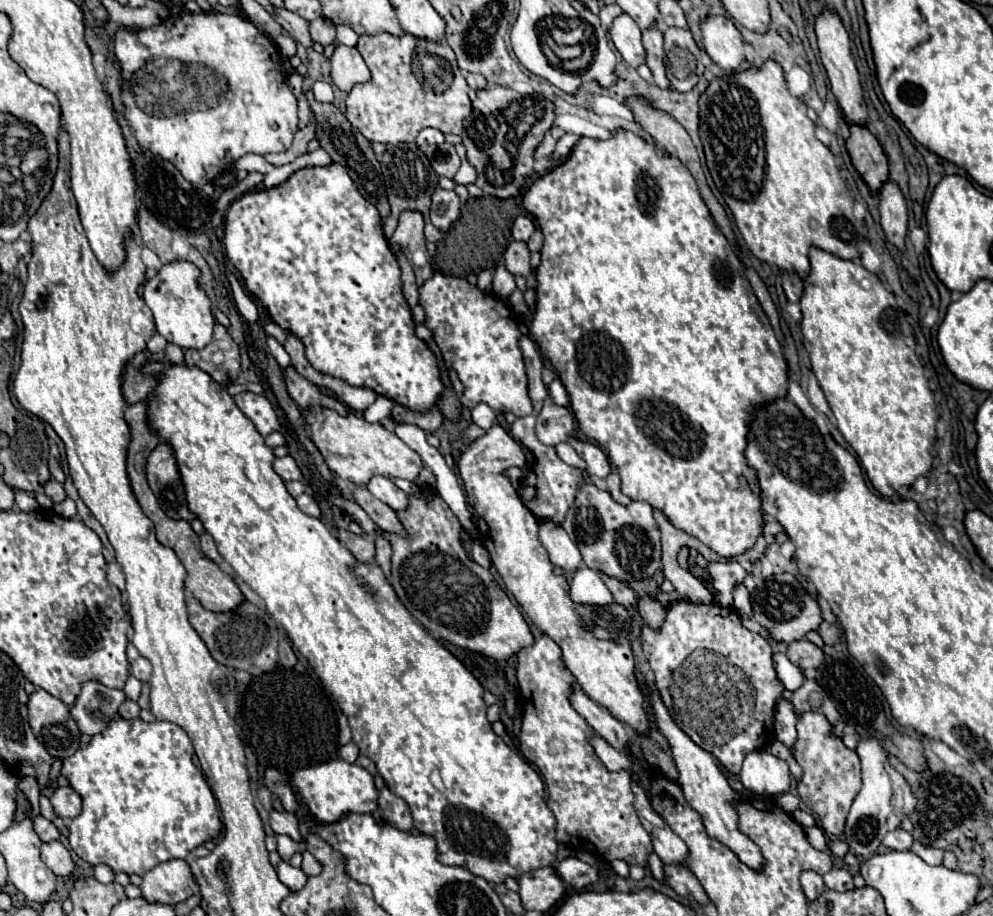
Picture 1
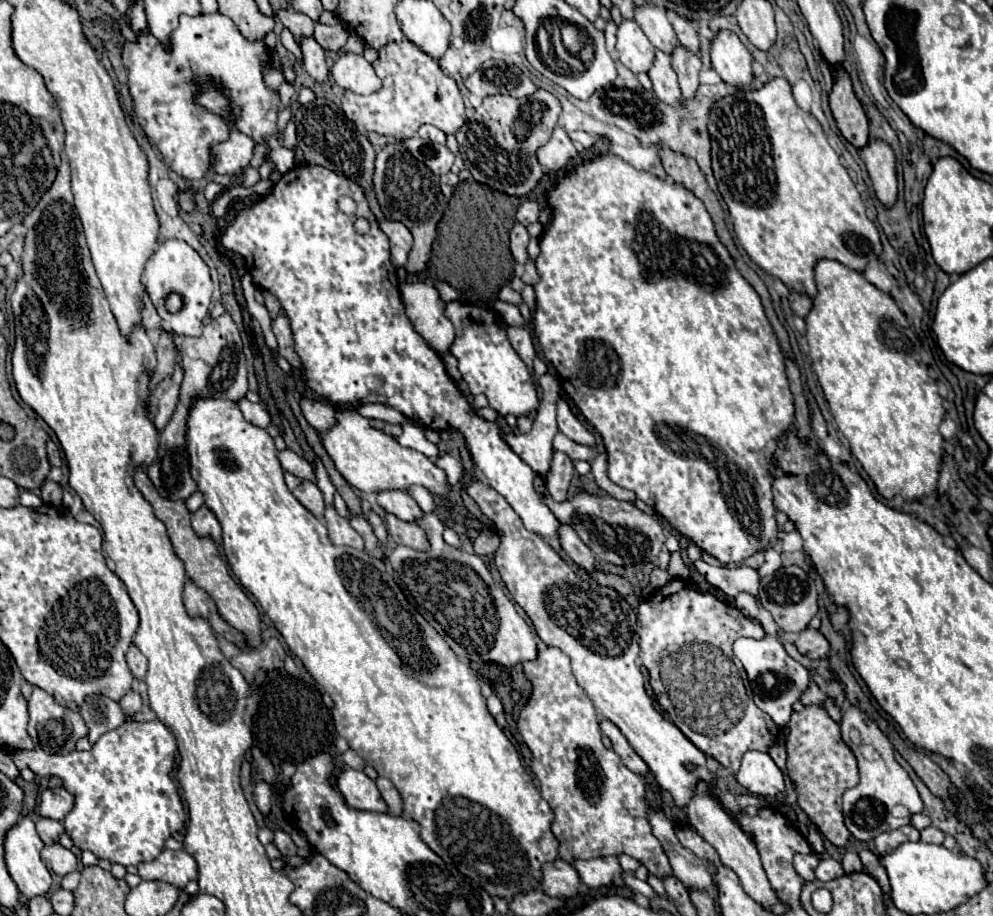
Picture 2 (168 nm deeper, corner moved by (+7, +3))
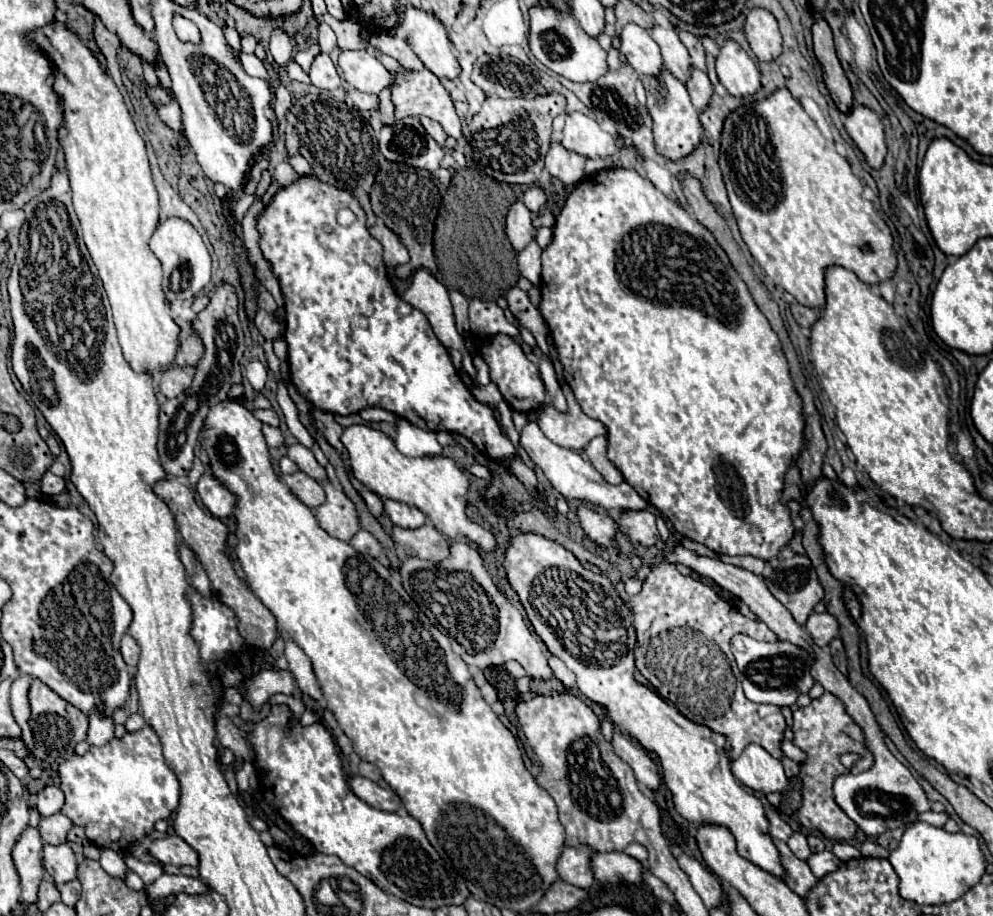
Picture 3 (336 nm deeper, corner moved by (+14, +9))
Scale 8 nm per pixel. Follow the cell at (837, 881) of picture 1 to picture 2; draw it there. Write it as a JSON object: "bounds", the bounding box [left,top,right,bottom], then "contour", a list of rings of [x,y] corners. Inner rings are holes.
{"bounds":[816,858,844,882],"contour":[[[832,858],[822,860],[820,866],[816,868],[816,878],[822,880],[822,882],[836,880],[836,878],[840,878],[840,876],[844,876],[844,870],[842,870],[842,866],[840,866],[836,860],[832,860]]]}

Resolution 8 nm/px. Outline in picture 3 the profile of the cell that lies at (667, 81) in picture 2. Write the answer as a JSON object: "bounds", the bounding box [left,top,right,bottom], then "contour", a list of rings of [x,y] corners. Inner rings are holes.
{"bounds":[641,70,705,162],"contour":[[[665,70],[661,76],[643,76],[641,82],[647,92],[647,110],[653,120],[653,140],[657,152],[673,162],[683,160],[701,144],[705,132],[699,120],[701,112],[691,104],[685,84],[681,84],[671,72]]]}

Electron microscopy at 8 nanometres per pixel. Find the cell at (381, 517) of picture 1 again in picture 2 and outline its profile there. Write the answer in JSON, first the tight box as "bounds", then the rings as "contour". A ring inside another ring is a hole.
{"bounds":[384,514,428,550],"contour":[[[386,514],[384,522],[386,522],[388,532],[396,544],[410,546],[414,550],[428,550],[428,540],[424,538],[424,532],[416,524],[404,522],[404,520],[396,518],[394,514]]]}

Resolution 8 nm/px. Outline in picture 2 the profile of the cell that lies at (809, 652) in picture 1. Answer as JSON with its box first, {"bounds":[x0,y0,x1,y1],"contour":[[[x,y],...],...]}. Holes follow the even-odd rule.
{"bounds":[794,628,830,660],"contour":[[[806,628],[798,636],[794,636],[794,646],[798,648],[800,654],[808,656],[810,660],[820,660],[830,650],[828,640],[818,630],[810,630],[810,628]]]}

